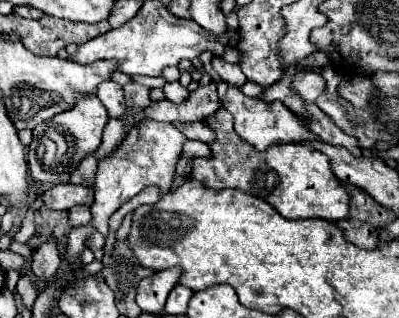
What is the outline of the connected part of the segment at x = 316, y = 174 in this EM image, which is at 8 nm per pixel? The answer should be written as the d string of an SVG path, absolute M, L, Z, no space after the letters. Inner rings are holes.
M219 109L205 121L217 129L217 141L211 145L211 157L195 159L191 171L191 177L201 181L205 187L215 191L247 191L249 195L265 199L287 219L321 217L335 223L349 213L349 193L331 171L331 163L323 153L301 143L283 143L267 153L259 153L233 131L233 119L225 109Z

